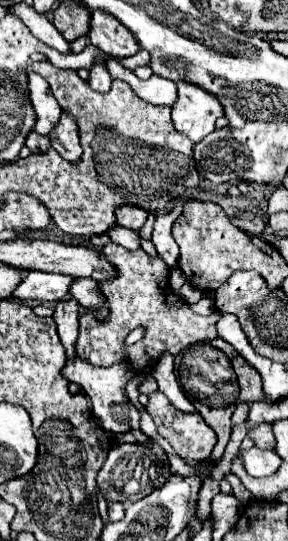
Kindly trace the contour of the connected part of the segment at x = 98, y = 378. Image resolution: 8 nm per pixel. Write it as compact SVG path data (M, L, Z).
M75 358L75 360L67 360L67 366L65 366L63 374L67 376L67 380L79 384L81 390L89 396L93 418L97 420L97 424L107 434L119 436L119 434L129 432L131 428L137 430L141 426L141 414L139 414L139 410L133 408L133 404L127 400L125 384L133 376L133 372L127 368L127 364L113 364L109 368L95 368L91 364L87 364L85 360Z

